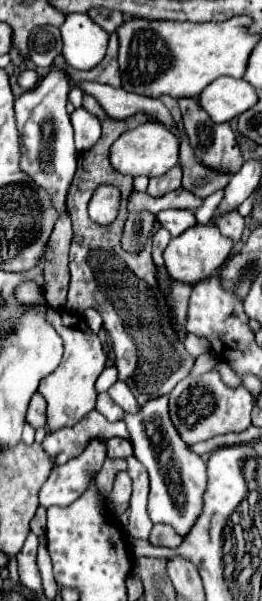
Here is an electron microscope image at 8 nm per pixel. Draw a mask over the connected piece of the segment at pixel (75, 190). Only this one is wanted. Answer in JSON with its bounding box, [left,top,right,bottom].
[66,93,194,405]

